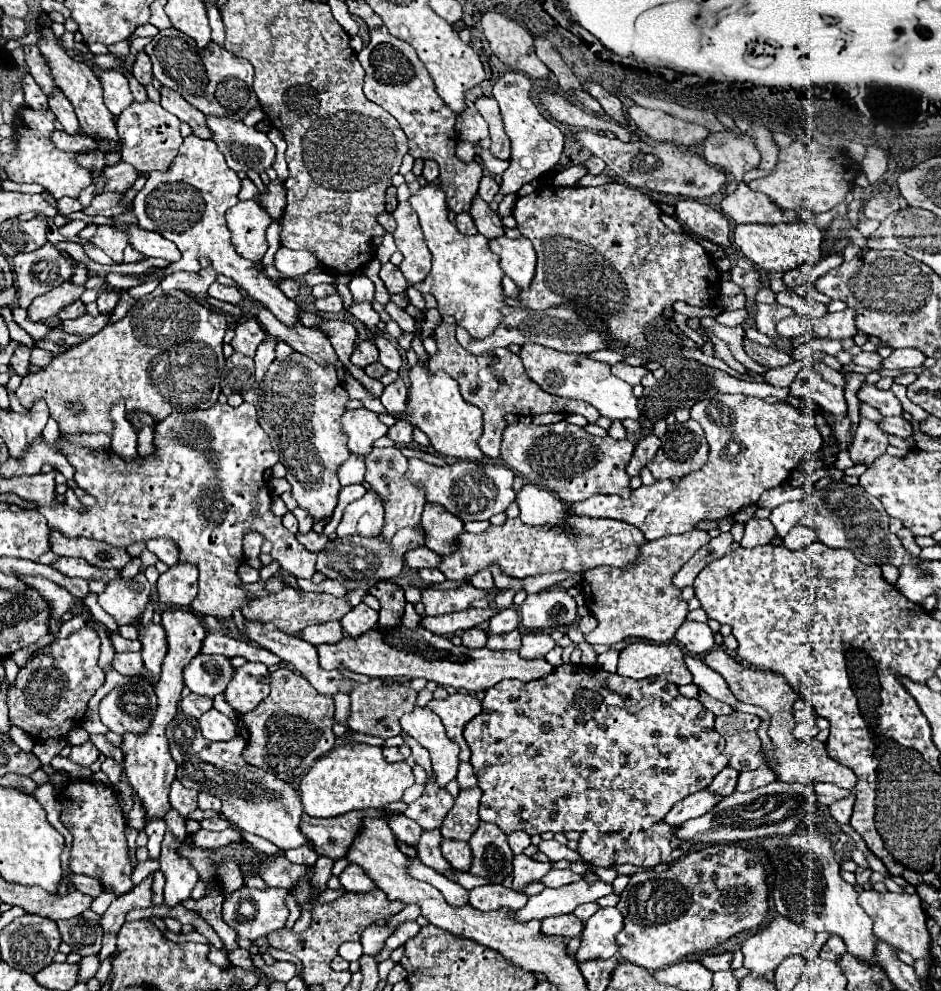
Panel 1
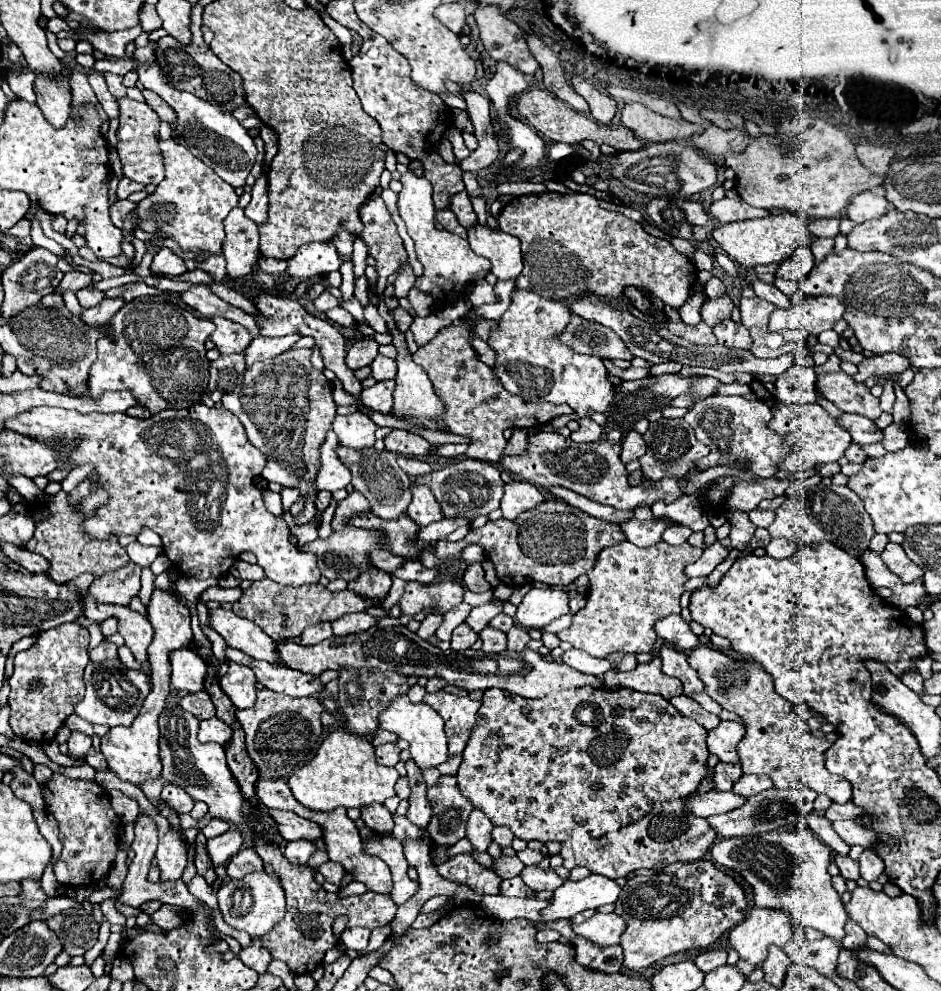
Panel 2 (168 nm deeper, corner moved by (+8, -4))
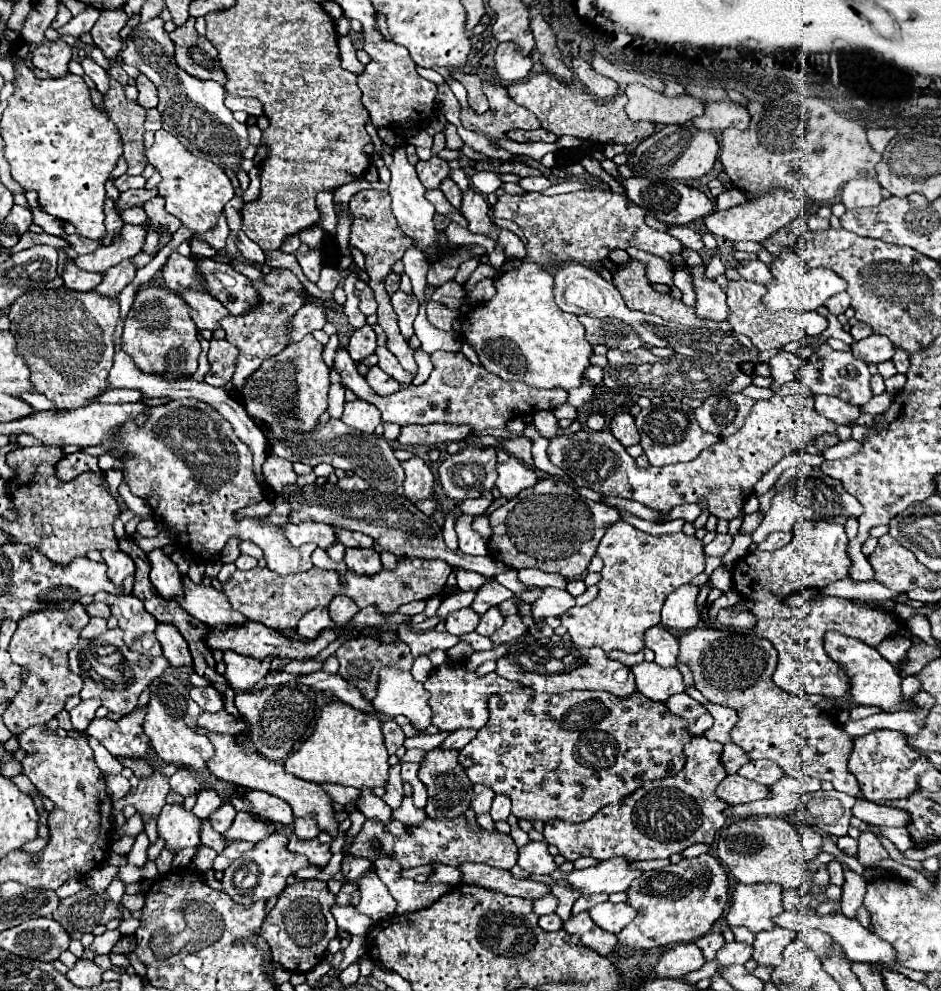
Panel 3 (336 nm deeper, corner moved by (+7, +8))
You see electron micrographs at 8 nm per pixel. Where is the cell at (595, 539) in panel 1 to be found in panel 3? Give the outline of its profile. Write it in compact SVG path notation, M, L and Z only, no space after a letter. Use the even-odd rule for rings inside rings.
M547 476L533 488L525 488L519 496L507 500L489 516L493 528L489 554L515 570L539 568L575 580L587 570L605 530L619 520L621 514L617 508L583 498L563 480Z

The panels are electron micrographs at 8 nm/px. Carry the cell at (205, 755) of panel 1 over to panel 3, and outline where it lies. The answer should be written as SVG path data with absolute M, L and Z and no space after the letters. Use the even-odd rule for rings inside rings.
M169 674L169 676L159 676L157 680L151 682L151 700L149 700L149 710L147 710L143 728L145 728L145 734L151 738L151 746L155 754L167 764L189 768L191 772L197 774L199 780L211 784L217 778L211 776L207 768L207 760L215 756L215 748L205 734L197 734L199 714L201 714L199 704L195 704L189 698L189 688L179 678Z

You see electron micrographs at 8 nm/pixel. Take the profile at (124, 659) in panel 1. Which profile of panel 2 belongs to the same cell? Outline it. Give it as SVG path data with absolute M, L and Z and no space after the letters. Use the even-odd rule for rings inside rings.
M104 638L96 648L90 650L90 660L92 660L92 662L98 662L98 664L100 664L100 662L106 662L106 660L116 660L116 658L118 658L116 650L118 650L118 648Z

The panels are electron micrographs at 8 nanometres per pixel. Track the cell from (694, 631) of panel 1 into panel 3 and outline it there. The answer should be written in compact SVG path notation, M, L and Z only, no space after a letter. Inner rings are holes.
M681 586L675 592L671 592L663 604L661 610L661 624L679 632L693 630L699 622L699 612L695 606L699 588L697 586Z

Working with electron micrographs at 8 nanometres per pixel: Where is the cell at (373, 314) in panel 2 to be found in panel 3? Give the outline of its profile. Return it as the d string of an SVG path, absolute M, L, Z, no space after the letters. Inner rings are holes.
M369 286L359 292L359 298L361 298L359 308L361 308L361 312L363 312L365 316L371 316L371 314L377 312L377 304L375 304L375 298L373 298L373 292L371 292Z

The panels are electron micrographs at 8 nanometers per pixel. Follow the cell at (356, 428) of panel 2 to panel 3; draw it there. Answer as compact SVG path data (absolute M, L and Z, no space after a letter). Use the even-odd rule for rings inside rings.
M353 400L353 402L345 402L341 422L345 422L347 426L351 426L355 430L371 434L381 424L381 412L375 406L371 406L369 402Z

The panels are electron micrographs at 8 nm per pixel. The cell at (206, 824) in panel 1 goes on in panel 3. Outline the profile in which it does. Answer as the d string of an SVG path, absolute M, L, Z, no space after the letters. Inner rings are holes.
M225 802L221 808L217 808L215 814L209 816L209 822L211 822L213 830L217 830L217 832L223 834L223 832L231 826L231 822L233 822L233 818L235 818L235 812L237 812L237 810L235 810L229 802Z

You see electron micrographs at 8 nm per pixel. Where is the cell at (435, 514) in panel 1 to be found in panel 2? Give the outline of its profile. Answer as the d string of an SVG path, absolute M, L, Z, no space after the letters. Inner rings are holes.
M412 486L412 502L406 510L406 514L420 526L428 526L436 520L442 520L444 514L436 502L436 498L432 496L428 486Z

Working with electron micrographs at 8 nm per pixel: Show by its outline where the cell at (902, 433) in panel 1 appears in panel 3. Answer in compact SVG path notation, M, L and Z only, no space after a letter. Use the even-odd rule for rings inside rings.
M815 394L813 398L815 398L815 410L821 416L825 416L825 418L837 422L837 424L851 426L861 416L859 406L851 406L851 404L839 400L835 396L819 396L819 394Z

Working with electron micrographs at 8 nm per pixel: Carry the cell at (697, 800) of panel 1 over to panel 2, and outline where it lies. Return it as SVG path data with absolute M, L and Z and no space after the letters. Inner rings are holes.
M712 790L712 792L706 792L702 796L692 796L686 800L690 812L694 812L696 816L702 816L702 818L732 812L732 810L740 808L744 802L746 802L746 798L734 794L732 790L730 792Z

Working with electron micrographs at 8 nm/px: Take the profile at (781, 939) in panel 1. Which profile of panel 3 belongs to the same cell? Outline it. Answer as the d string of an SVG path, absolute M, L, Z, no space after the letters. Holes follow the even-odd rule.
M739 884L727 914L729 926L745 926L753 934L777 928L773 918L783 912L781 890L777 884Z

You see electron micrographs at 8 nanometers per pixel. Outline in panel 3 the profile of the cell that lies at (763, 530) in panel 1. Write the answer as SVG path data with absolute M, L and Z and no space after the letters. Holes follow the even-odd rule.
M775 394L767 400L757 400L757 404L753 406L753 412L747 416L747 420L739 432L735 432L733 436L727 436L727 440L725 438L719 440L711 448L705 448L691 462L679 462L679 464L661 466L661 468L655 468L655 466L639 468L635 464L635 460L627 454L625 446L619 444L619 440L615 440L615 436L611 436L609 428L601 430L601 432L583 428L573 434L553 436L553 438L549 438L547 456L555 466L565 470L577 486L587 486L587 488L599 492L601 496L619 496L619 498L627 498L627 500L637 500L637 502L641 502L649 508L655 508L659 512L669 512L677 504L699 502L701 498L705 498L711 514L715 514L717 518L723 518L723 520L735 520L743 514L745 498L751 494L755 482L761 480L761 476L769 468L773 468L787 452L801 452L811 440L815 440L823 434L835 434L835 428L837 428L837 424L833 420L827 420L827 418L819 416L819 412L815 412L813 396L797 396L797 394L795 396L779 396L779 394Z

